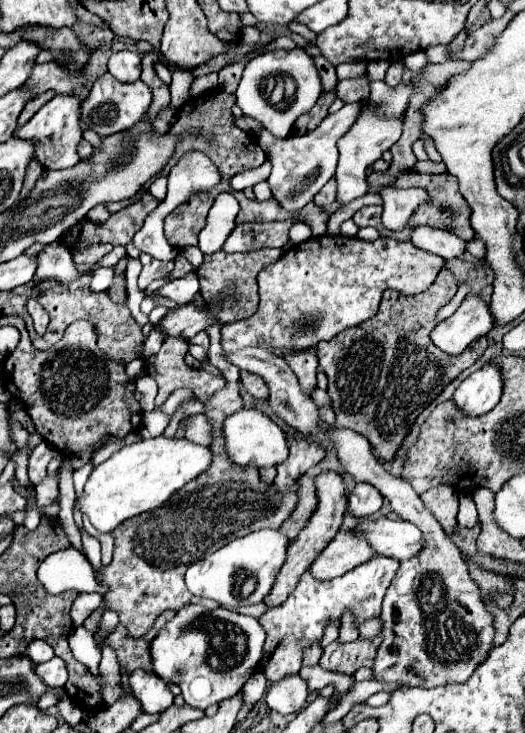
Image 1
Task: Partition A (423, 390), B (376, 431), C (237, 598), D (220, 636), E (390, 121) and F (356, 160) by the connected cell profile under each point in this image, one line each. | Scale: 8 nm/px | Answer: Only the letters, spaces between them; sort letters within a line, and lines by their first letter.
A B
C
D
E F

